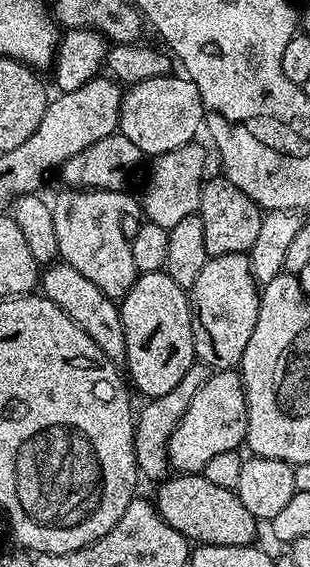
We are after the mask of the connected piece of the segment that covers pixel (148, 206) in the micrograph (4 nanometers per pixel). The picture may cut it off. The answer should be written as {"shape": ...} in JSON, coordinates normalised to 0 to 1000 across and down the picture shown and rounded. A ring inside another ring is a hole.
{"shape":[[[645,252],[590,256],[561,266],[535,266],[487,286],[477,321],[465,326],[465,383],[510,393],[510,400],[548,406],[603,383],[629,383],[645,374],[652,330],[665,317],[658,296],[671,291],[671,270]]]}

